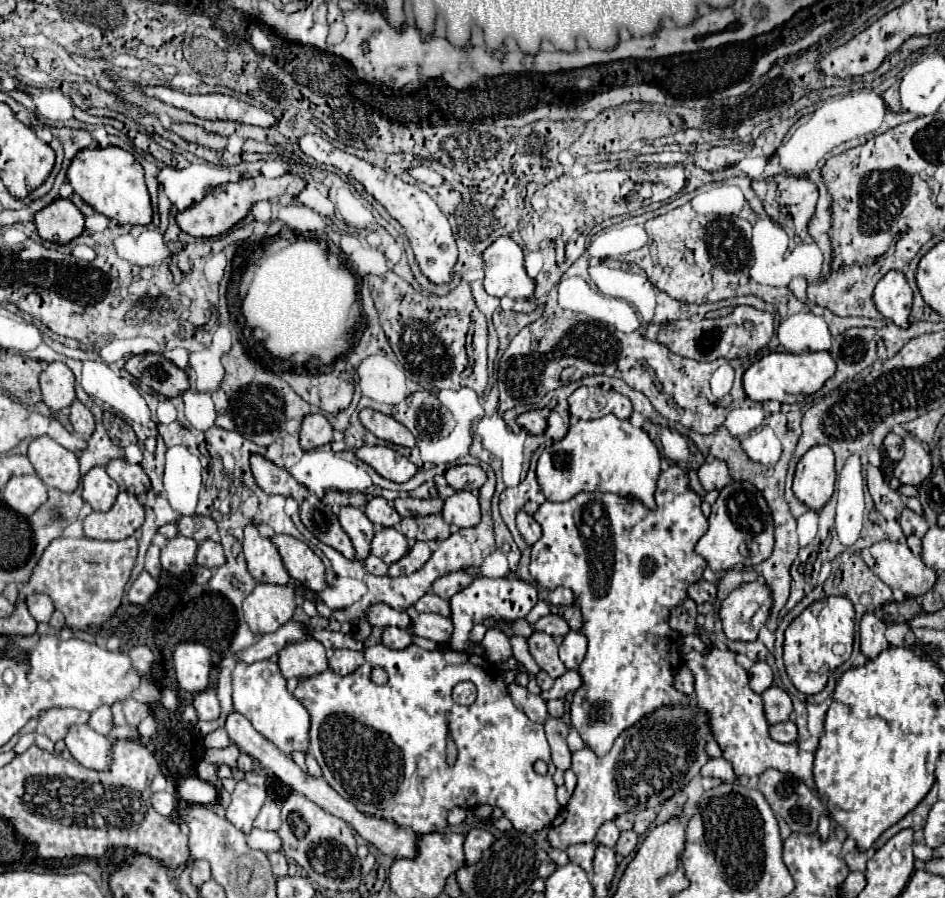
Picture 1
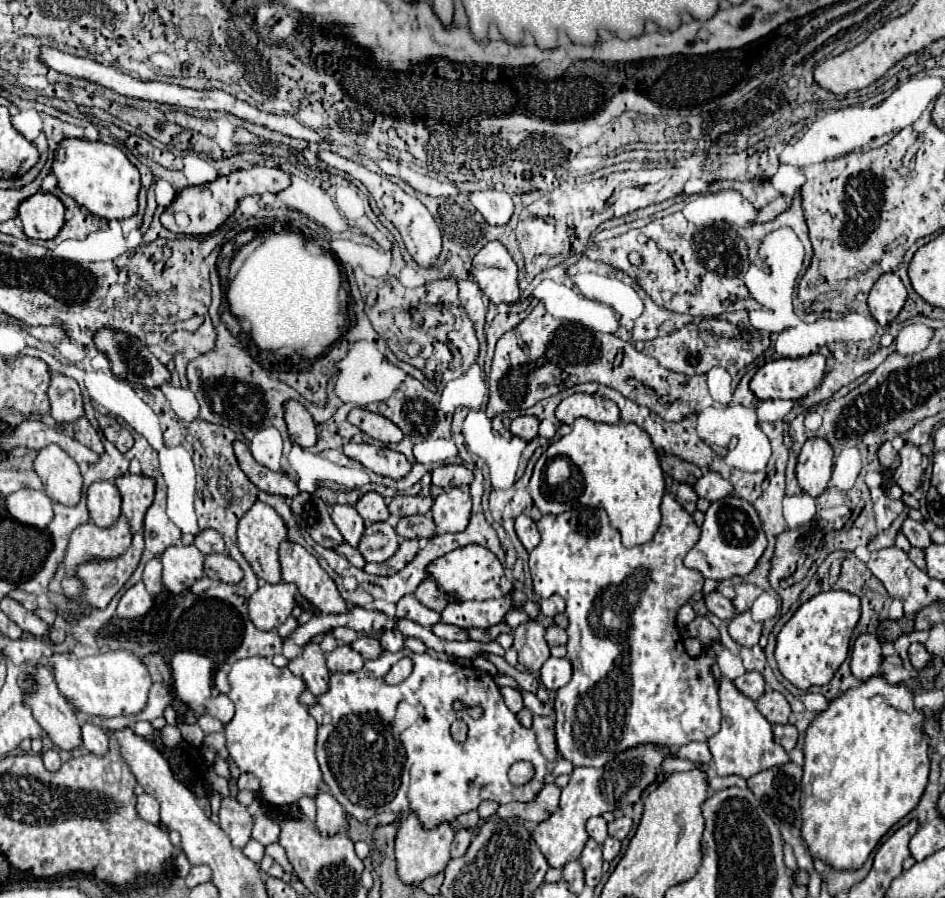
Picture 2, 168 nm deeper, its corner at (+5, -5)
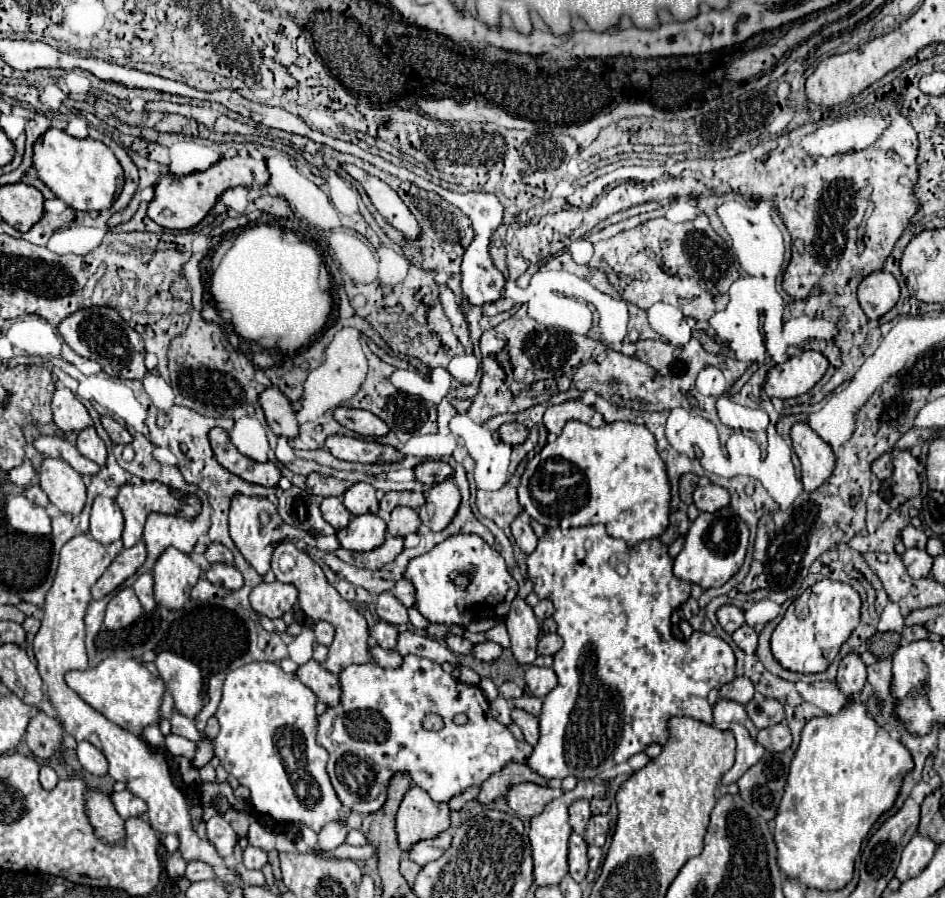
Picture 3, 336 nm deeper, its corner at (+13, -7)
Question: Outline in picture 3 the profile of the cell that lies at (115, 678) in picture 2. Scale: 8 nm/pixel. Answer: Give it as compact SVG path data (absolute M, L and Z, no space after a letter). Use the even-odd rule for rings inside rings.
M105 658L97 666L87 670L71 670L65 674L65 682L75 690L91 708L105 714L107 720L141 736L141 730L149 724L157 724L161 718L161 698L165 684L161 678L153 676L143 664L133 658Z

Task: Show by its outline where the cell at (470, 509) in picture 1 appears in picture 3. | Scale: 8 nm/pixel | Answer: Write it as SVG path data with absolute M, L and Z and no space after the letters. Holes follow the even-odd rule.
M447 478L441 484L435 484L429 490L425 506L419 508L419 516L423 524L429 526L433 532L445 530L451 520L455 518L461 504L461 494L453 482L453 478Z

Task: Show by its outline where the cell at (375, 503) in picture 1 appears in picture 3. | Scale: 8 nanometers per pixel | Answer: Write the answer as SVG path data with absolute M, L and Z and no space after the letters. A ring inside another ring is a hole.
M353 484L345 496L343 496L343 504L345 508L353 514L353 516L361 516L361 514L377 514L379 510L379 502L375 498L375 488L371 484Z

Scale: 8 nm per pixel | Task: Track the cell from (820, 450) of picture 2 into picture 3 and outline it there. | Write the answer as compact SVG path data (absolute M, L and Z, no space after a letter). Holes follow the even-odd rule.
M795 424L791 428L791 438L793 450L801 462L803 488L805 492L813 492L831 476L835 466L835 454L831 446L809 428L809 424Z

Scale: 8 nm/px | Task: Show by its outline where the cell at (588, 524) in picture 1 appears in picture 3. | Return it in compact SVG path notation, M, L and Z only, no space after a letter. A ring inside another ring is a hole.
M595 524L595 526L579 526L579 528L547 528L547 532L539 538L539 544L535 548L533 554L529 554L527 558L527 578L533 582L533 592L539 598L549 598L555 606L555 622L557 622L557 634L563 638L563 648L555 654L555 662L553 662L553 670L559 678L559 684L543 698L543 712L539 716L539 742L533 748L533 754L529 756L527 766L533 768L535 772L539 772L543 778L551 780L551 778L565 778L565 776L575 776L575 778L591 778L595 774L599 774L601 770L609 770L615 764L621 764L625 760L629 760L631 756L645 752L647 746L651 744L661 744L665 746L669 740L669 730L667 724L673 716L689 716L693 720L699 720L703 724L713 724L713 710L707 704L707 694L713 688L719 688L727 682L733 680L733 672L735 672L735 656L733 650L729 648L729 644L725 640L721 640L719 636L694 631L689 640L683 641L675 638L671 634L671 612L673 608L677 608L679 604L683 604L683 600L687 600L691 596L691 584L687 580L675 578L673 574L673 558L669 556L669 546L661 542L661 538L651 538L651 540L643 540L639 544L635 544L633 548L629 548L623 540L615 540L605 532L605 526ZM717 666L725 666L725 676L719 676L715 672Z

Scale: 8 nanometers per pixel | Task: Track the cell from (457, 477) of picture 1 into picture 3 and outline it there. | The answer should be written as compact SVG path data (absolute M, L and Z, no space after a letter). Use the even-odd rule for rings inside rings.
M423 462L415 468L415 478L425 484L425 486L433 486L433 484L439 484L447 478L453 476L453 468L447 464L447 462Z

